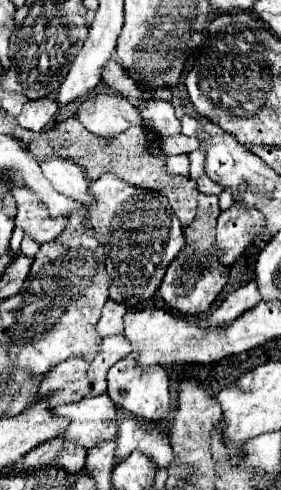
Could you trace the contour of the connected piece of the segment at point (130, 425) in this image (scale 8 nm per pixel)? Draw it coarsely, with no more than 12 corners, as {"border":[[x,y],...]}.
{"border":[[126,419],[118,427],[116,459],[132,451],[158,467],[172,463],[166,429]]}

